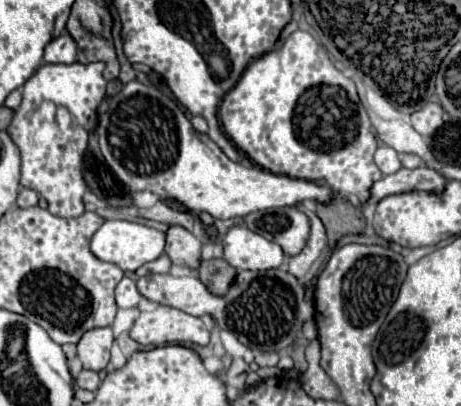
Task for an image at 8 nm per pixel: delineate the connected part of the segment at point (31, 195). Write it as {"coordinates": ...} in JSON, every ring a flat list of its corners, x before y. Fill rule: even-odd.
{"coordinates":[[22,188,20,190,20,196,16,200,16,204,20,208,28,208,28,206,36,206,38,204,38,192,32,190,32,188]]}

